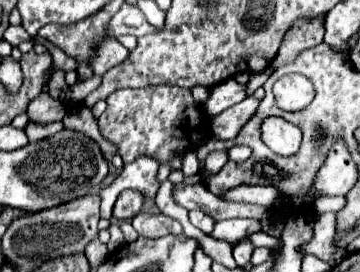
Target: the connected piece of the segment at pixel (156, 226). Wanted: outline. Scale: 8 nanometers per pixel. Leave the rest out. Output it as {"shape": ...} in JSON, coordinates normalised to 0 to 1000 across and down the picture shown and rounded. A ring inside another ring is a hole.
{"shape":[[[383,787],[372,809],[367,809],[367,831],[383,846],[383,860],[394,868],[417,868],[417,875],[433,875],[433,868],[456,868],[456,860],[500,860],[506,853],[506,831],[494,809],[472,801],[472,794],[456,794],[456,787],[417,787],[417,801],[400,816],[389,801],[394,787]]]}

